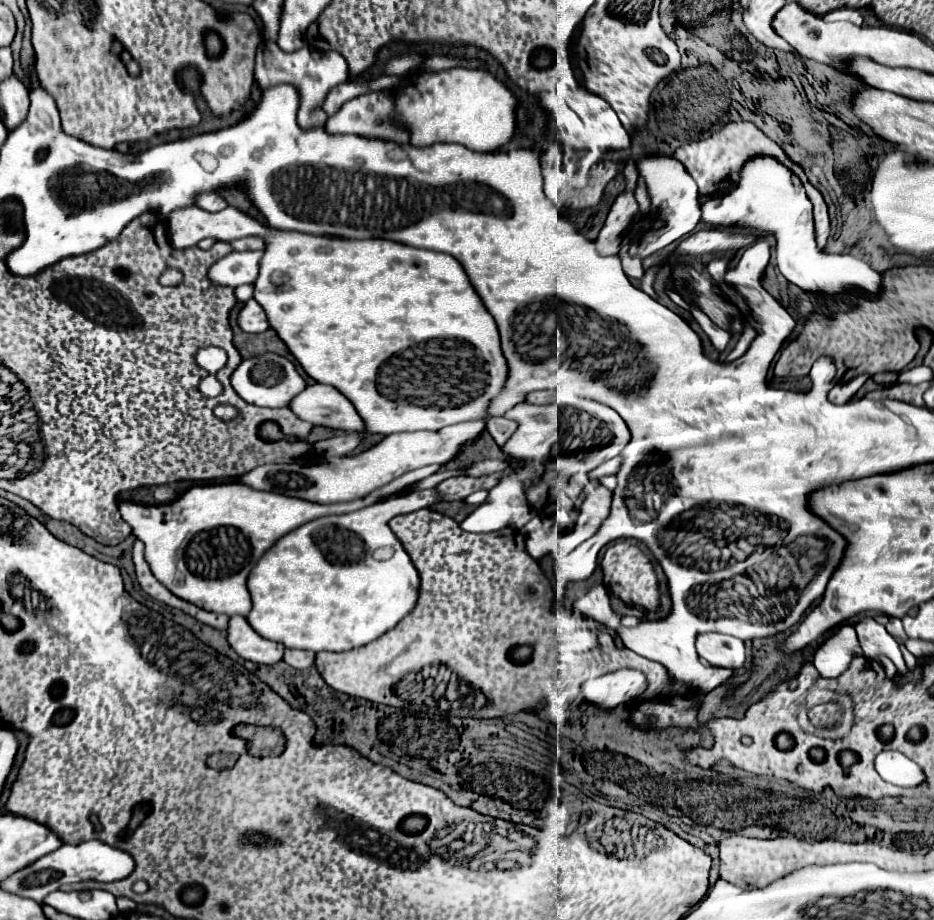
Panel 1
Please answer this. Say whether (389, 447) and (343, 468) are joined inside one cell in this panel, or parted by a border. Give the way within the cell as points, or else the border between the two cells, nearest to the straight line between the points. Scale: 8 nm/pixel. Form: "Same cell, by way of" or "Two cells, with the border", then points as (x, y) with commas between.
Same cell, by way of (365, 460)

